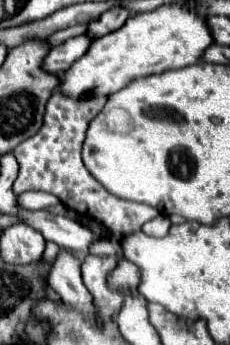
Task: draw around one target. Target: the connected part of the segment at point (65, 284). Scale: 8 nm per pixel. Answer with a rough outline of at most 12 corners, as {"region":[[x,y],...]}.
{"region":[[58,252],[48,284],[64,302],[94,316],[92,296],[80,278],[80,258]]}

